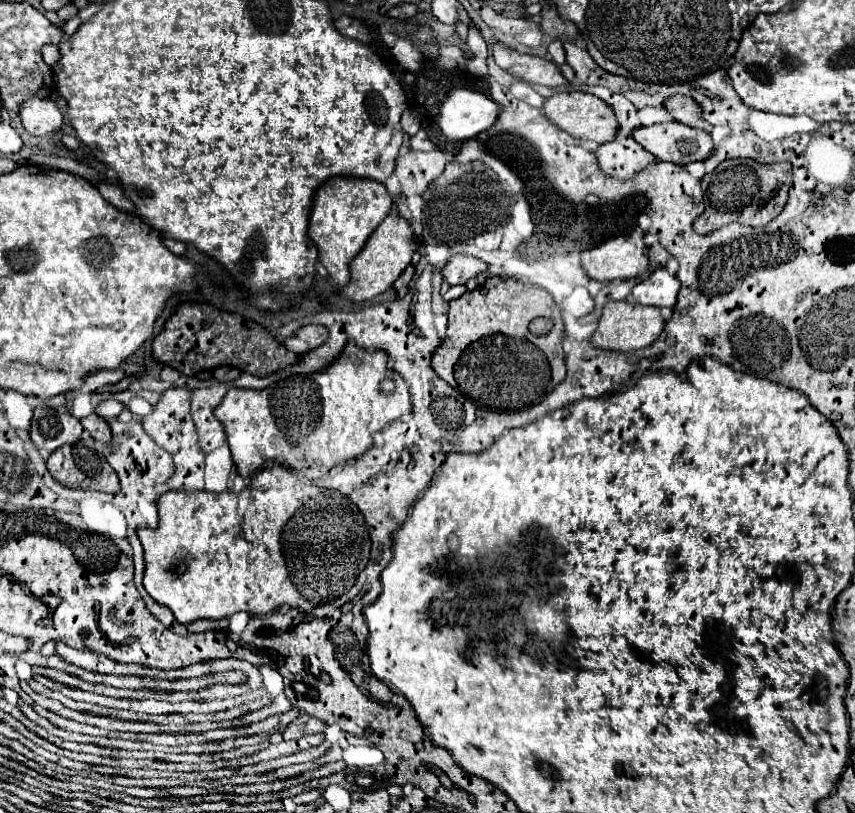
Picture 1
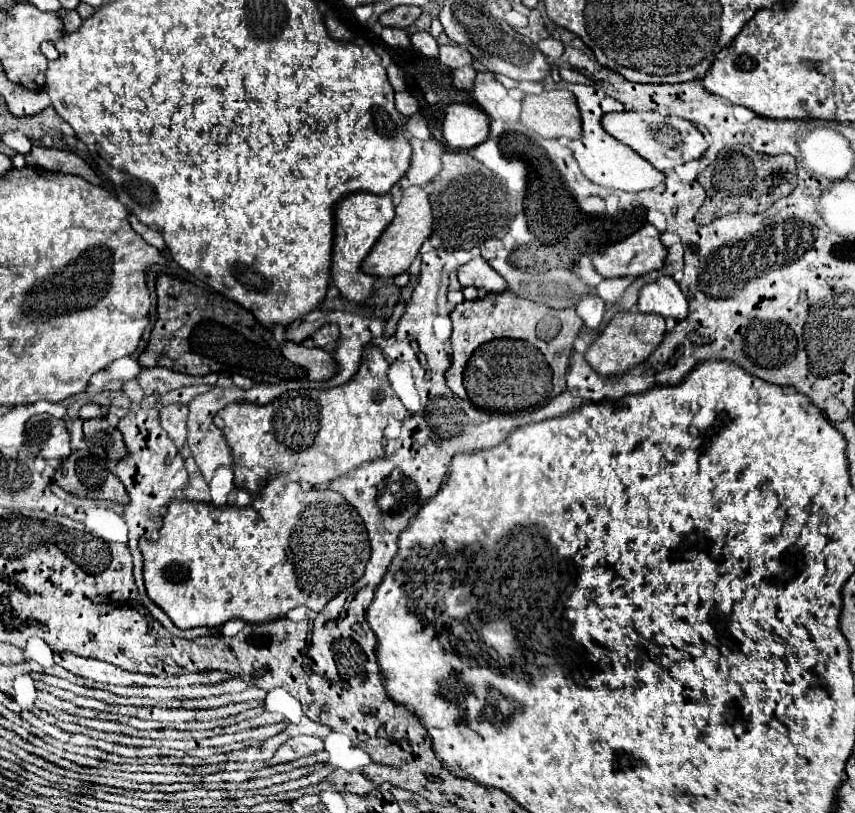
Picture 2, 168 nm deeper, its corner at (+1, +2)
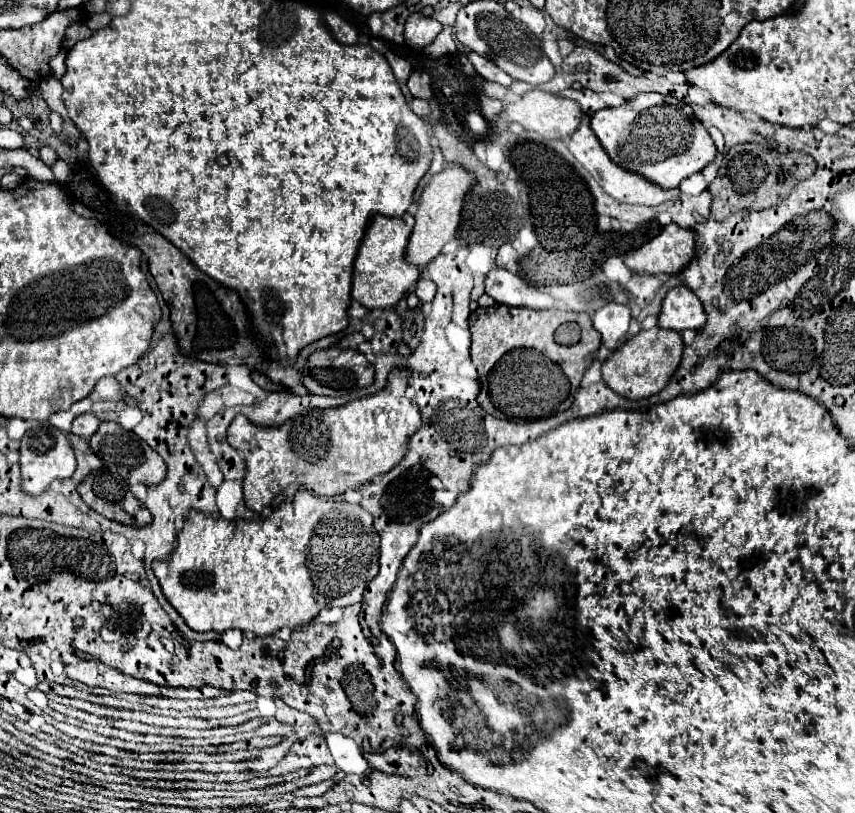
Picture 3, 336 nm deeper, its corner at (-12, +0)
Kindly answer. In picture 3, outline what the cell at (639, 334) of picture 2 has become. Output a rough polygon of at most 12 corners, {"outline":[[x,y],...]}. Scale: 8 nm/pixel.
{"outline":[[661,327],[629,337],[603,383],[633,401],[667,387],[683,339]]}

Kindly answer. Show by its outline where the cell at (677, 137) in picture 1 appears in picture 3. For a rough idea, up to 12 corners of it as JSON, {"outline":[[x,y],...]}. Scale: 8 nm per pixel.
{"outline":[[639,93],[589,125],[613,163],[661,189],[717,155],[671,95]]}

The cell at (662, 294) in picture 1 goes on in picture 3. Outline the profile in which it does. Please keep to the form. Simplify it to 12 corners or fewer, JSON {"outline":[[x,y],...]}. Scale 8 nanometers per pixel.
{"outline":[[681,285],[667,293],[659,327],[699,331],[703,303]]}

